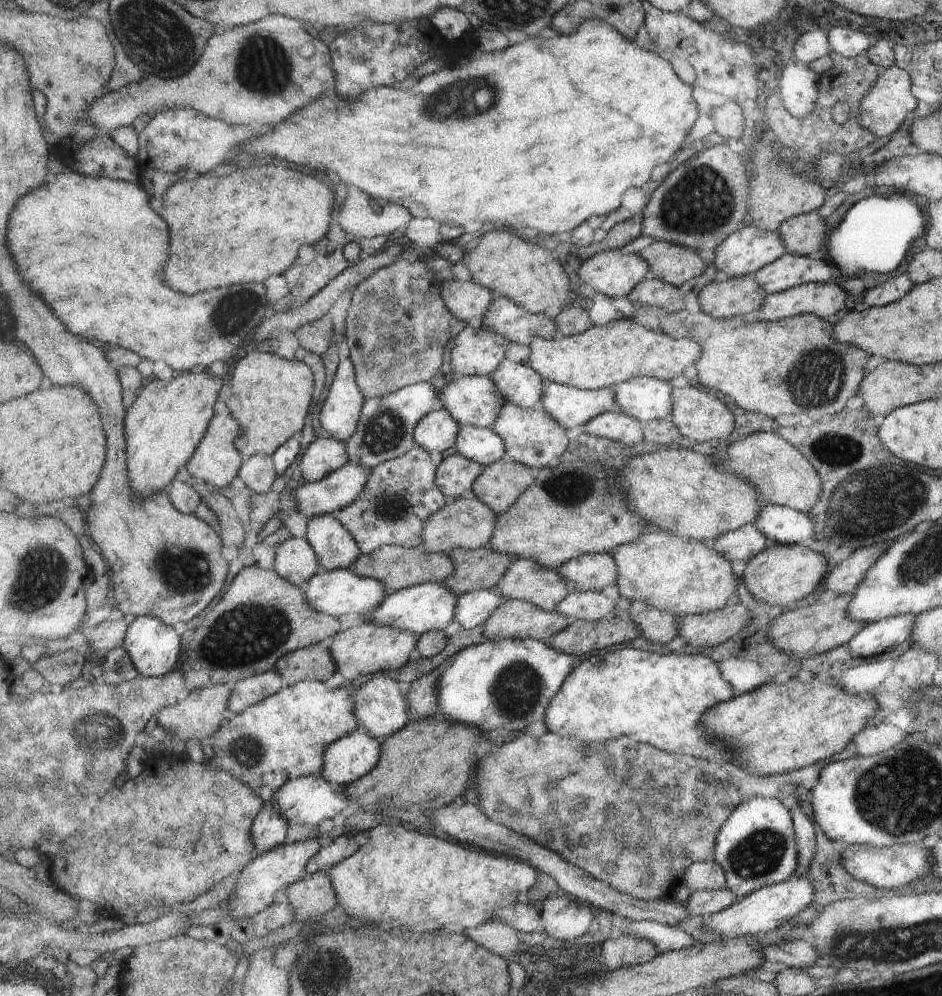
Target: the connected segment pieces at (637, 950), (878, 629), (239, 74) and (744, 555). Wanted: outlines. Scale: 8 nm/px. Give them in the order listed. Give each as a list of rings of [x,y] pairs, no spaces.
[[[623,935],[615,939],[608,937],[599,950],[605,958],[606,971],[618,971],[651,962],[656,957],[657,946],[633,935]]]
[[[904,614],[863,625],[849,642],[846,653],[852,662],[857,659],[872,660],[889,655],[897,644],[908,640],[915,615]]]
[[[283,15],[269,16],[232,29],[214,30],[201,58],[191,70],[174,79],[146,74],[142,81],[128,84],[118,91],[110,91],[103,99],[99,99],[88,111],[88,117],[98,126],[98,132],[102,136],[109,135],[116,128],[140,124],[146,119],[145,114],[162,113],[169,109],[195,109],[227,124],[269,128],[290,118],[300,108],[306,108],[313,99],[325,96],[325,92],[333,91],[338,83],[335,68],[338,64],[333,64],[328,44],[320,37],[313,38],[303,26],[303,22]]]
[[[746,524],[721,534],[709,544],[730,563],[751,559],[758,552],[774,546],[775,542],[763,536],[752,524]]]

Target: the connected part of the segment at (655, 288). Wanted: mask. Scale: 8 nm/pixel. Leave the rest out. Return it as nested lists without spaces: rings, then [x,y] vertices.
[[[657,278],[645,279],[628,294],[627,298],[634,306],[650,306],[676,313],[686,310],[684,297],[679,296],[679,287]]]

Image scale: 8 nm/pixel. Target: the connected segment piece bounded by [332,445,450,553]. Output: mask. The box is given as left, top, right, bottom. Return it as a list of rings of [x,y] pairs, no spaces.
[[[417,445],[403,456],[372,468],[359,498],[332,515],[352,532],[362,553],[376,551],[385,545],[408,549],[421,546],[425,521],[450,502],[436,483],[437,471],[438,466],[431,460],[429,451]]]

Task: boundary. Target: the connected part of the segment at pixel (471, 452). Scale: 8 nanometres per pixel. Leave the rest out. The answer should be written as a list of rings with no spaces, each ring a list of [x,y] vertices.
[[[462,425],[455,448],[457,453],[484,466],[507,456],[504,440],[491,427]]]

